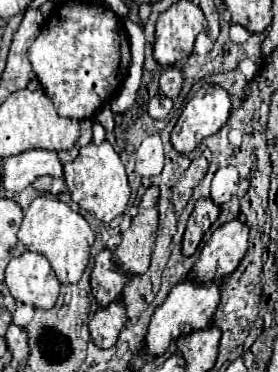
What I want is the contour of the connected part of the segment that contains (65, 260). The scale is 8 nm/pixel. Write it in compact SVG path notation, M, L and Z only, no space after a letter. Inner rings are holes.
M40 196L30 204L28 212L24 214L18 238L22 244L26 244L30 252L46 256L46 260L50 262L52 270L56 272L62 284L76 284L90 262L90 242L94 240L94 232L90 230L88 222L68 204L56 198Z

